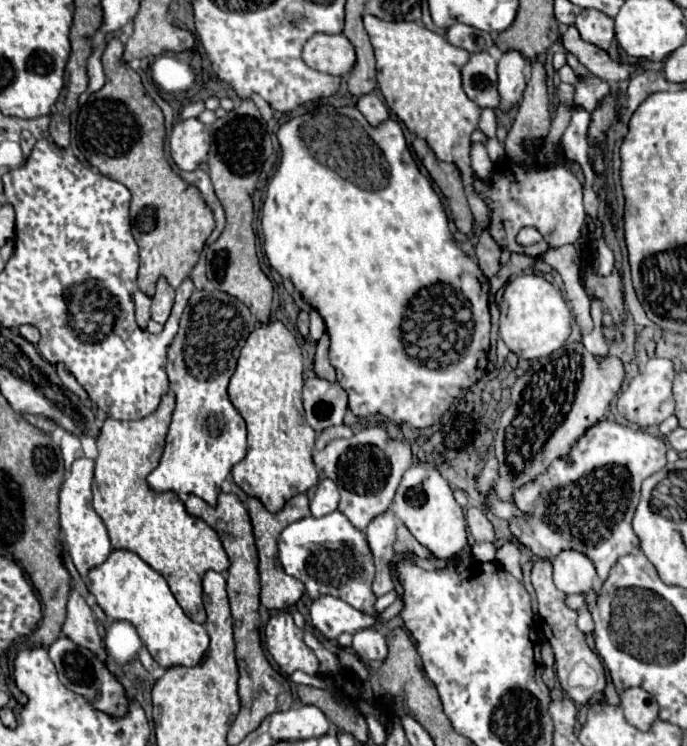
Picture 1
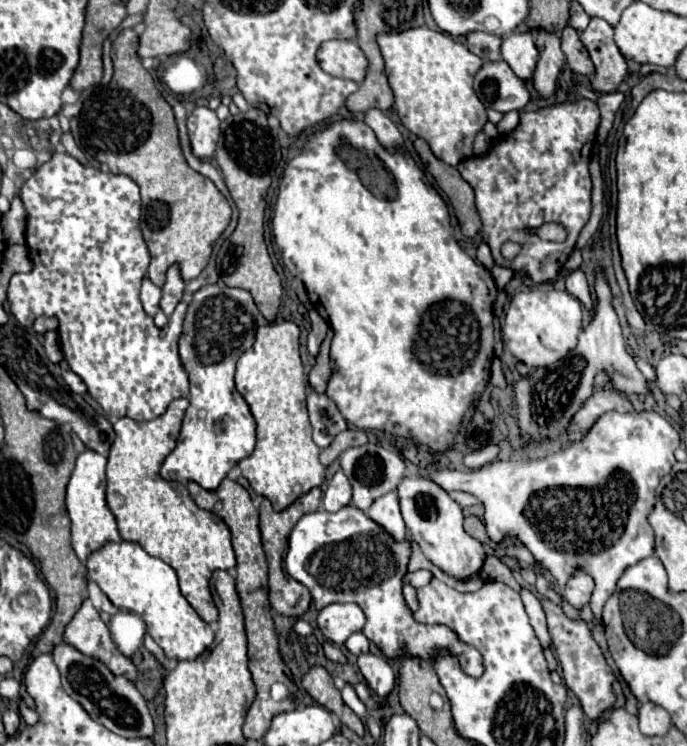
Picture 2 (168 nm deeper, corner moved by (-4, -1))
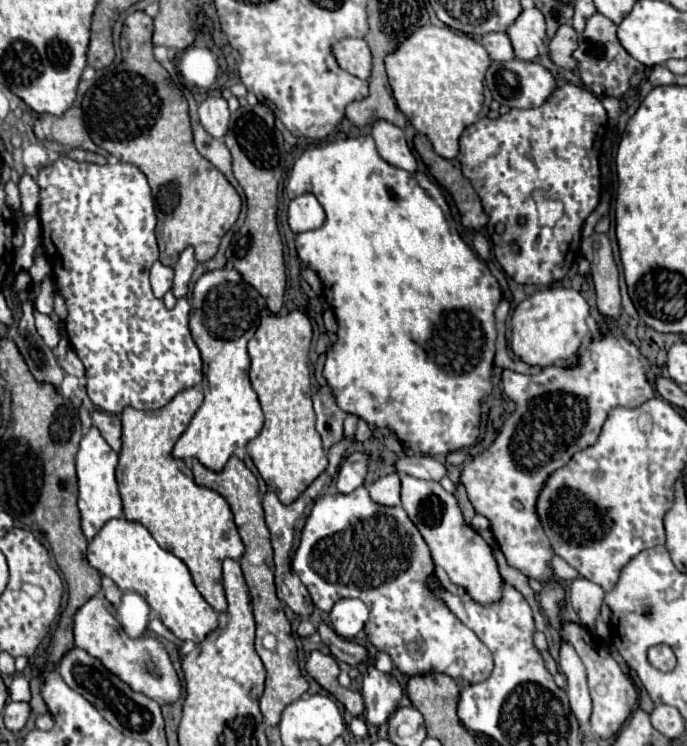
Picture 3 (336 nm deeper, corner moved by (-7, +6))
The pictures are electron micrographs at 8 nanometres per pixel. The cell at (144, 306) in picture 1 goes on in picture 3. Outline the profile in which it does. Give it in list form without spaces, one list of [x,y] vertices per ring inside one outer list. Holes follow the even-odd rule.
[[[155,261],[153,267],[151,267],[151,287],[153,287],[153,293],[161,299],[171,289],[171,283],[173,283],[173,269],[163,265],[161,261]]]

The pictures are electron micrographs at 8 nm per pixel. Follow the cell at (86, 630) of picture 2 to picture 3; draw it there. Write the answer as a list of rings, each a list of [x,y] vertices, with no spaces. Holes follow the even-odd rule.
[[[91,597],[77,613],[75,613],[75,647],[85,649],[91,657],[97,657],[107,671],[117,675],[123,683],[127,683],[133,691],[139,691],[159,705],[175,703],[181,697],[181,681],[173,663],[157,637],[141,635],[131,639],[125,631],[119,631],[117,619],[105,609],[101,597]]]

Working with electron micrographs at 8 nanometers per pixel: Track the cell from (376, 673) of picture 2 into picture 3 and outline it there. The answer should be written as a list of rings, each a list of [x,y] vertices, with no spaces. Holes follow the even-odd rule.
[[[369,667],[363,675],[363,699],[365,699],[365,719],[369,725],[381,727],[387,723],[391,713],[401,701],[401,685],[395,677],[383,675],[375,667]]]

